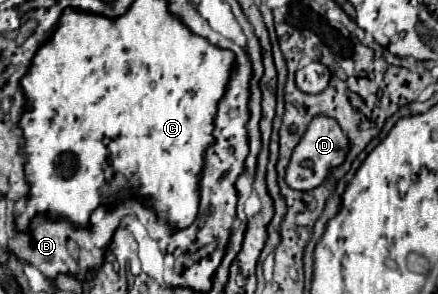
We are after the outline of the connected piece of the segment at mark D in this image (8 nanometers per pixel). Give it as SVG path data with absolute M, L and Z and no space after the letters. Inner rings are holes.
M316 116L292 152L292 158L290 158L290 164L286 168L286 176L284 176L286 184L292 190L312 190L312 188L320 186L324 182L328 170L332 166L338 166L344 162L346 150L348 150L348 138L340 130L338 122L334 118L328 118L328 116Z

